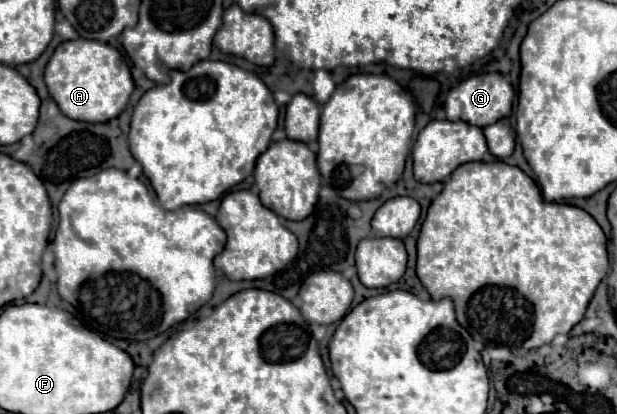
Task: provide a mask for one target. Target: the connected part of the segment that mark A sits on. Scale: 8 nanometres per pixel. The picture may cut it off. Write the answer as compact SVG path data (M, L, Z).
M82 38L62 42L54 50L44 72L44 82L62 114L80 122L108 122L116 118L134 90L130 68L116 48Z

